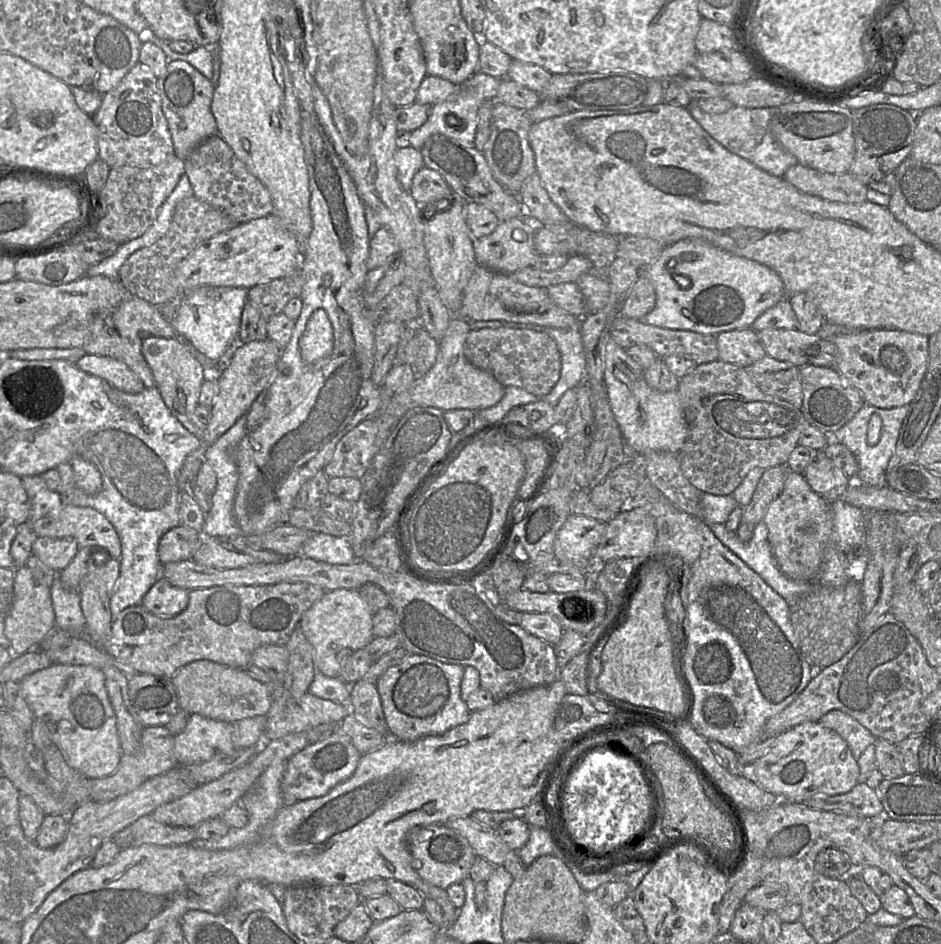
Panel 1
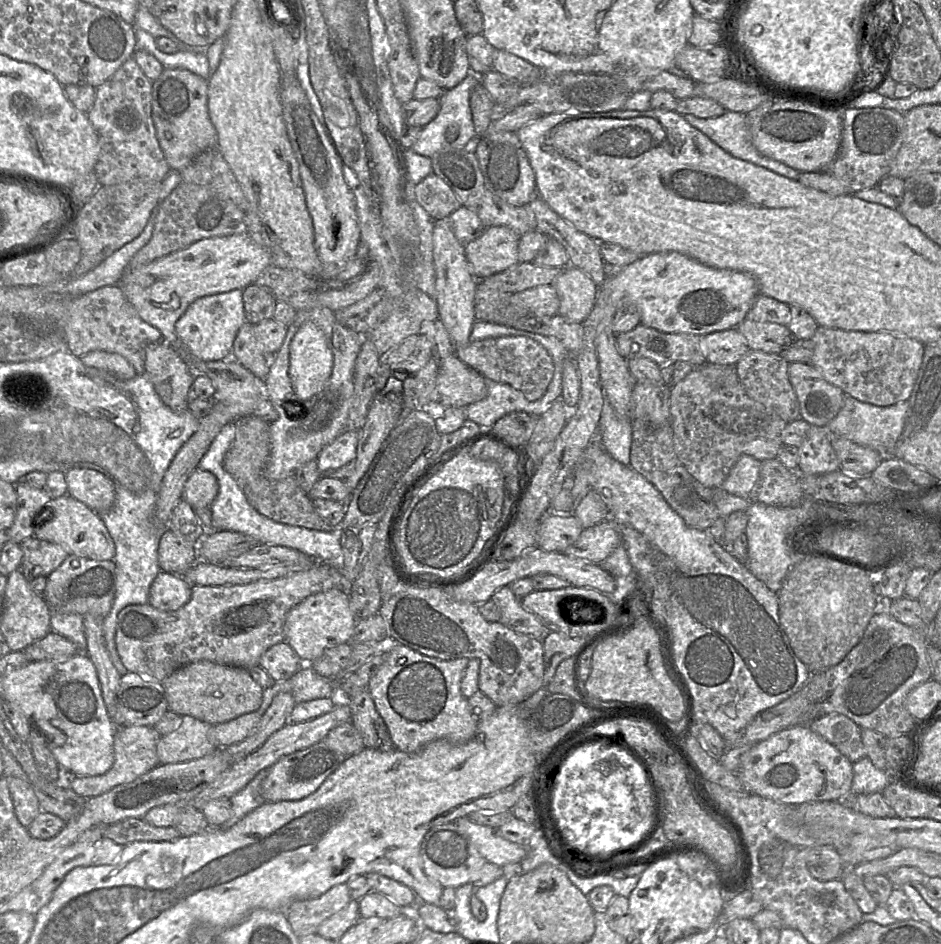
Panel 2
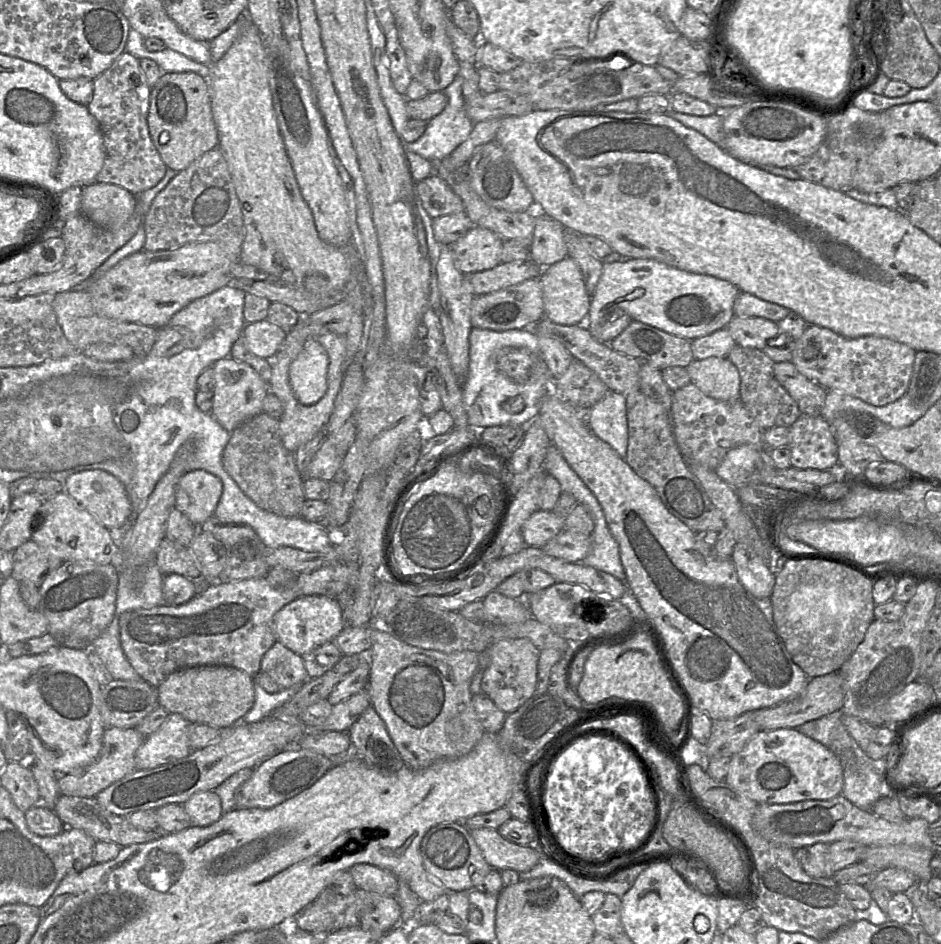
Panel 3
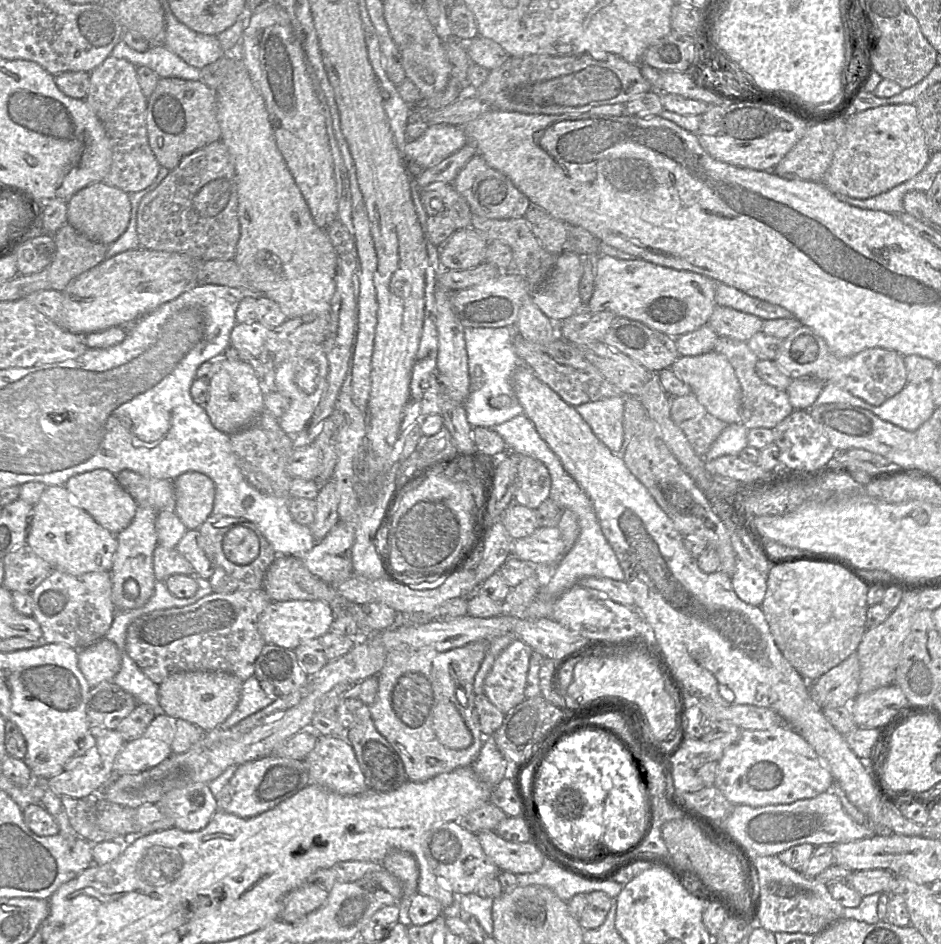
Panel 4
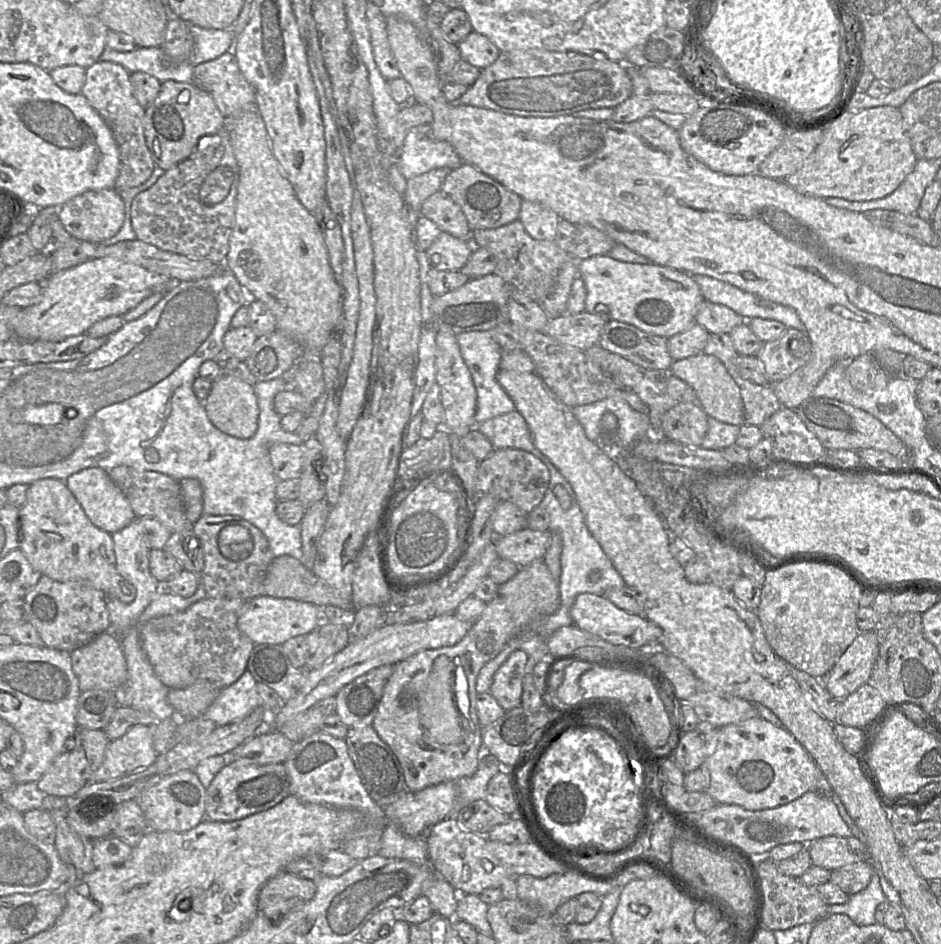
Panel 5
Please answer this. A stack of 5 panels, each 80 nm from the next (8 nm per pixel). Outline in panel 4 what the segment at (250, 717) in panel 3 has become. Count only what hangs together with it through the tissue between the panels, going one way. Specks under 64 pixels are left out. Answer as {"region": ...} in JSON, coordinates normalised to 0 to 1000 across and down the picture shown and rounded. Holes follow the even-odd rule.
{"region":[[[267,716],[257,724],[254,744],[247,756],[232,770],[243,771],[291,743],[277,730],[275,720]]]}

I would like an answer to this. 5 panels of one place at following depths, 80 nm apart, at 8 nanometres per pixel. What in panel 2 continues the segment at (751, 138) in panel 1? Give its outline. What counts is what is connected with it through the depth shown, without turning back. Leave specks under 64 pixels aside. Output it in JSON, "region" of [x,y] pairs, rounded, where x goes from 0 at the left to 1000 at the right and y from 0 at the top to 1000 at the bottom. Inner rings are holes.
{"region":[[[772,118],[764,124],[750,126],[734,121],[725,123],[734,133],[744,138],[778,165],[848,191],[850,186],[848,180],[806,161],[799,151],[794,121]]]}

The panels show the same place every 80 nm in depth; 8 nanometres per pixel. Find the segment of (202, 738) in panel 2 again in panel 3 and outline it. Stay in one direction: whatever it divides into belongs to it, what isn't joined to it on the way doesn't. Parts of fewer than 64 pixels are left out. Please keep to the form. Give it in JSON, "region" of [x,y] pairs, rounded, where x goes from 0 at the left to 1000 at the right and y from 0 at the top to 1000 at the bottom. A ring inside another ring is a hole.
{"region":[[[180,756],[147,792],[143,800],[145,816],[165,814],[200,801],[205,796],[199,778],[201,768],[202,765],[191,756]]]}

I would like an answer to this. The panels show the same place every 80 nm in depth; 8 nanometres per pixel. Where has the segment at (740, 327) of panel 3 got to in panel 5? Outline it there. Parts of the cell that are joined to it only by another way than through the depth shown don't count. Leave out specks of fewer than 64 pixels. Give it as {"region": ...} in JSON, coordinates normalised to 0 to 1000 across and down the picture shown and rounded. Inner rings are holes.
{"region":[[[748,317],[740,327],[739,342],[753,353],[775,354],[781,346],[793,342],[793,338],[769,323]]]}

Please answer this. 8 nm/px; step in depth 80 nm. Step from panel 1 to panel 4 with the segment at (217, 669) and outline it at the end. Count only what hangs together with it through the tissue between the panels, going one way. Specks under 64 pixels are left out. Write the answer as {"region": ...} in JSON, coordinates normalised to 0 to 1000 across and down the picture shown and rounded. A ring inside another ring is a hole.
{"region":[[[235,711],[188,712],[168,727],[169,746],[175,756],[222,774],[235,768],[250,752],[257,724],[253,717]]]}

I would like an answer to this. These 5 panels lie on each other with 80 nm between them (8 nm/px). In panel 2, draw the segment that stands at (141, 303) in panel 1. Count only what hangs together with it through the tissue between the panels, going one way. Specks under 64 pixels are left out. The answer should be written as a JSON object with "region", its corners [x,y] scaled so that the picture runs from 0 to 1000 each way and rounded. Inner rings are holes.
{"region":[[[126,302],[113,303],[100,308],[78,315],[68,343],[68,358],[71,372],[86,378],[98,372],[113,372],[131,377],[139,385],[146,396],[154,396],[154,371],[160,364],[173,362],[173,355],[164,345],[149,337],[143,326],[137,321]]]}

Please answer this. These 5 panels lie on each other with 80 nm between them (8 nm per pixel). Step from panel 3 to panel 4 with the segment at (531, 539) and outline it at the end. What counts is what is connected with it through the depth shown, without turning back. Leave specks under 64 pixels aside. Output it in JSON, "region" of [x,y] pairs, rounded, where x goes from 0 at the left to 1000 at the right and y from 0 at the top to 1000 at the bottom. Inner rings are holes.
{"region":[[[544,532],[533,543],[531,552],[545,572],[564,567],[572,559],[570,539]]]}

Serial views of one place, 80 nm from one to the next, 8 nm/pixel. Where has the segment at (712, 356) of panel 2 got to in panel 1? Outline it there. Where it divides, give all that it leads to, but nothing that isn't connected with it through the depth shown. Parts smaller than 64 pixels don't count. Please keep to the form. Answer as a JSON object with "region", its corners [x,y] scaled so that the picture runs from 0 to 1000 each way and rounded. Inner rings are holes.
{"region":[[[800,347],[766,352],[761,355],[763,381],[792,390],[814,377]]]}

